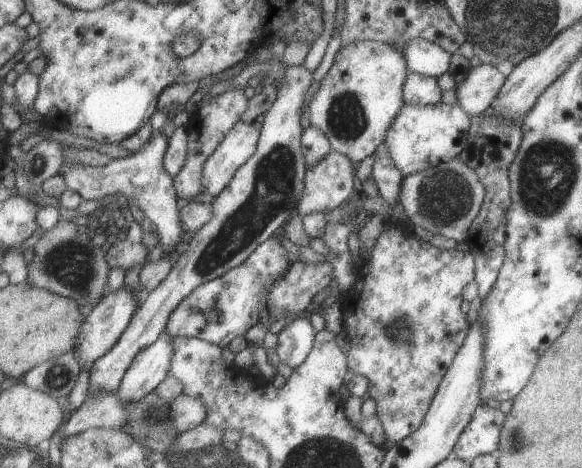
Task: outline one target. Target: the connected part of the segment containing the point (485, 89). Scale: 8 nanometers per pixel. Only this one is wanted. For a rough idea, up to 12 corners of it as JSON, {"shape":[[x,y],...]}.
{"shape":[[492,64],[470,68],[456,86],[470,117],[493,103],[504,80]]}

